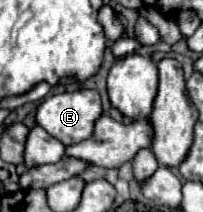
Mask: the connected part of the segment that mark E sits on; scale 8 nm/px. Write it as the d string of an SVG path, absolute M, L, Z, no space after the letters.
M74 90L74 92L60 92L54 96L48 96L38 112L36 112L36 124L42 126L48 134L58 138L64 146L74 146L82 140L92 138L94 134L94 122L102 116L102 100L96 90Z

